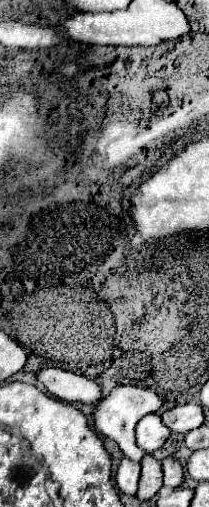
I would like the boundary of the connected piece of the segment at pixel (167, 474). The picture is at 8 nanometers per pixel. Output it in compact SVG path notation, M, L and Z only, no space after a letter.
M164 458L162 460L162 470L164 470L164 486L166 488L180 488L182 480L184 480L184 472L178 460L174 458Z

